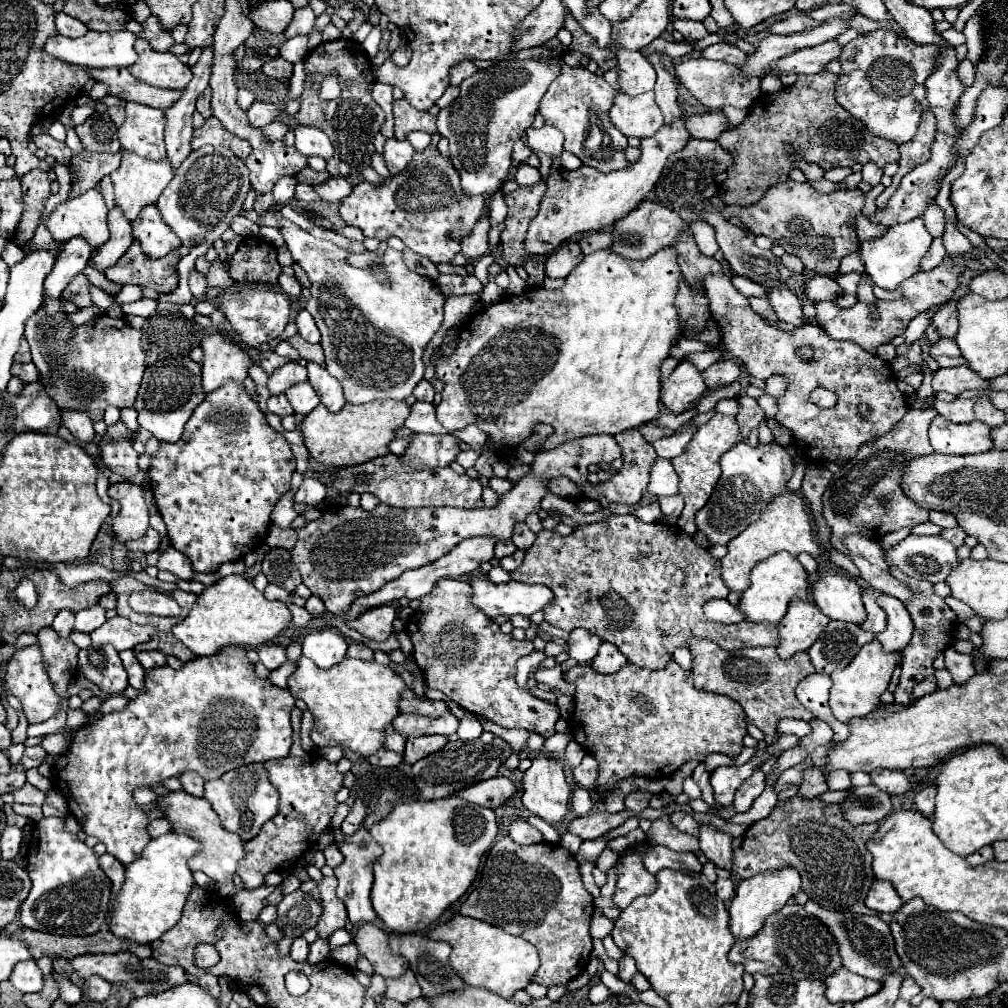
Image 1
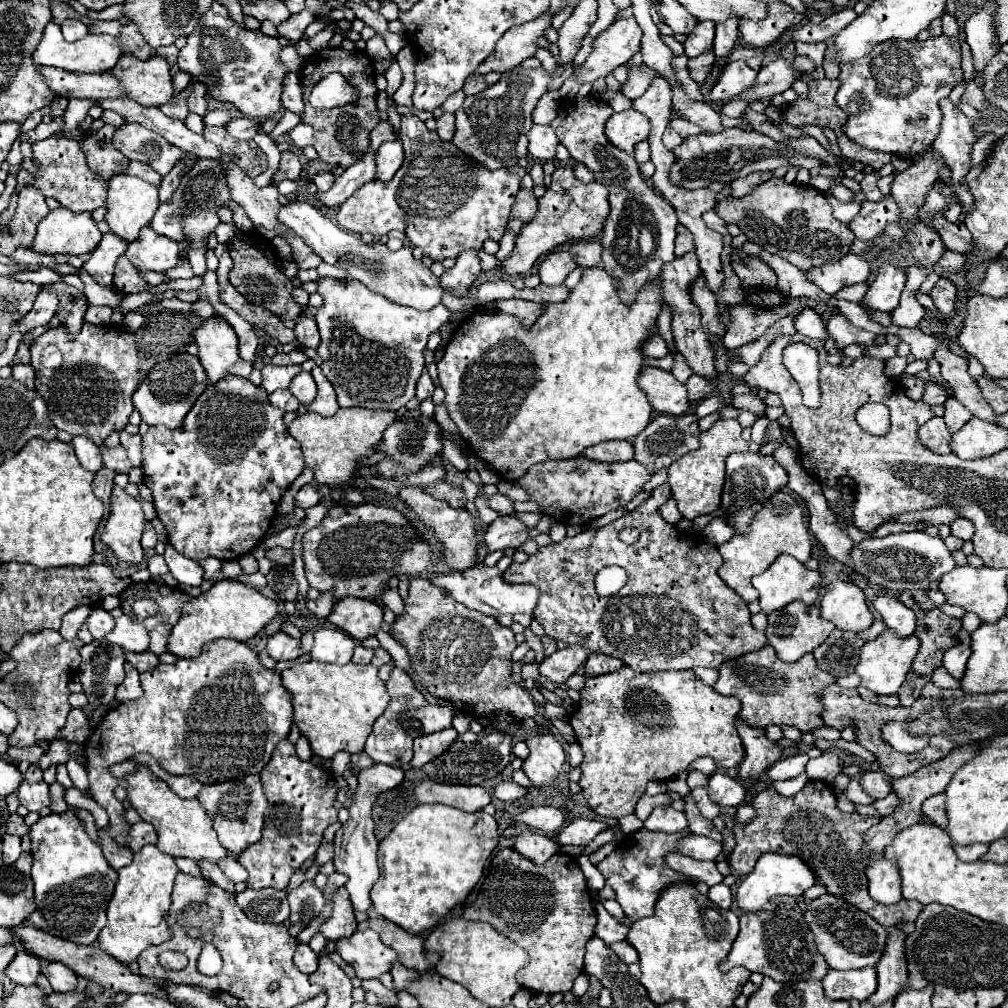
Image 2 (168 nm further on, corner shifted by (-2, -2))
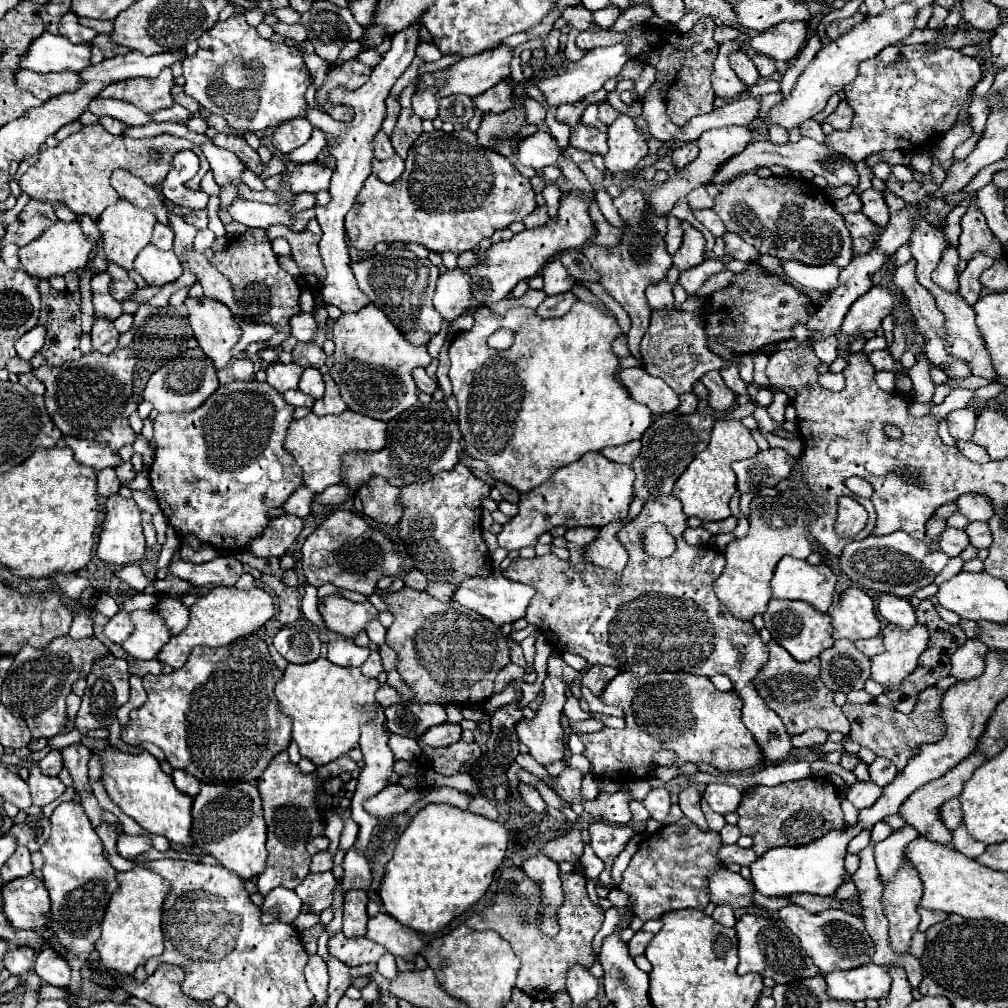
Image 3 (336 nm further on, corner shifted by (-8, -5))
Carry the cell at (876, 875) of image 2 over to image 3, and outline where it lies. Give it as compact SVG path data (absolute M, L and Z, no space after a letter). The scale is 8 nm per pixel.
M906 824L904 828L896 830L892 836L888 836L886 840L882 840L874 846L876 866L878 866L880 878L884 882L888 882L892 878L892 874L904 864L904 848L918 836L920 836L918 830L912 828L910 824Z

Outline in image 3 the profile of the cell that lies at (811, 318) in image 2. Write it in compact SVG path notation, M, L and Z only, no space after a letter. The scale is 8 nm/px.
M816 336L814 352L820 358L820 362L832 364L836 360L836 356L838 356L838 340L836 340L836 336L828 336L828 338Z

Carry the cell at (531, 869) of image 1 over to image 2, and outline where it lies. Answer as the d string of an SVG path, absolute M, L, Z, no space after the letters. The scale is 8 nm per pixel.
M504 847L494 855L476 901L464 909L464 919L486 921L498 933L506 935L516 945L528 951L530 963L526 969L520 969L518 973L518 981L522 987L534 989L534 993L548 993L548 995L558 991L568 993L572 989L574 979L584 971L584 951L586 951L584 945L594 935L596 911L592 901L594 899L588 891L586 879L578 867L576 857L556 853L544 865L538 865L528 857L522 857L516 849Z

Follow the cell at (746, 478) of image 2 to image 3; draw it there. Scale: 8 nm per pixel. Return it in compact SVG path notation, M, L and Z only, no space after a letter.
M770 448L758 452L748 460L734 462L732 468L738 478L738 490L744 494L756 492L760 488L772 488L774 484L782 482L790 474L794 464L796 458L792 458L786 450Z

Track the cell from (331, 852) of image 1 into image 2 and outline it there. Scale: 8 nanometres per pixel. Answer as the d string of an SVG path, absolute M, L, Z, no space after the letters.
M322 843L320 845L320 849L318 849L318 853L316 853L316 859L314 859L314 865L318 865L318 867L322 867L324 863L328 863L328 861L332 861L332 855L334 855L334 847L332 847L332 843Z

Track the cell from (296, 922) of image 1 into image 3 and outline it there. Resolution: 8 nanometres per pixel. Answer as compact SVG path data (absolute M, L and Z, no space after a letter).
M316 872L316 874L308 874L300 886L296 888L296 894L310 904L312 912L322 912L326 908L332 906L332 890L336 886L336 878L334 874L328 872Z

